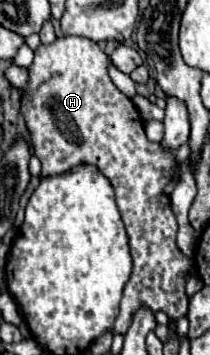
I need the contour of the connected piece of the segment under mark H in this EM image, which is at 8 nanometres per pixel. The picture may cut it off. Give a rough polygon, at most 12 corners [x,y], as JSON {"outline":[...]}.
{"outline":[[98,43],[34,51],[20,111],[42,175],[96,165],[114,185],[140,305],[188,311],[170,197]]}

